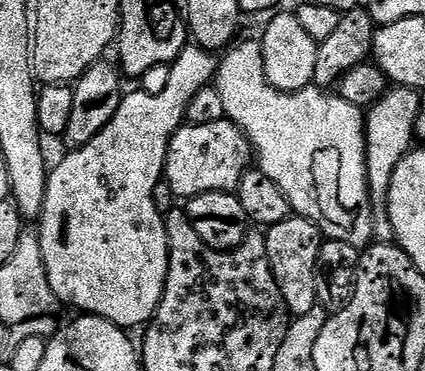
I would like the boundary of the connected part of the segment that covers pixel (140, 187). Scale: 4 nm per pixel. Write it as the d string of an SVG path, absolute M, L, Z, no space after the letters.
M186 43L173 60L170 81L159 94L135 90L122 99L115 118L81 148L72 149L57 165L52 165L45 187L45 201L39 217L41 264L47 270L51 290L62 305L74 304L82 313L102 316L126 330L140 329L152 321L165 289L169 269L169 243L165 216L157 209L153 191L162 183L169 139L186 123L187 106L199 90L214 83L219 60L208 48Z

